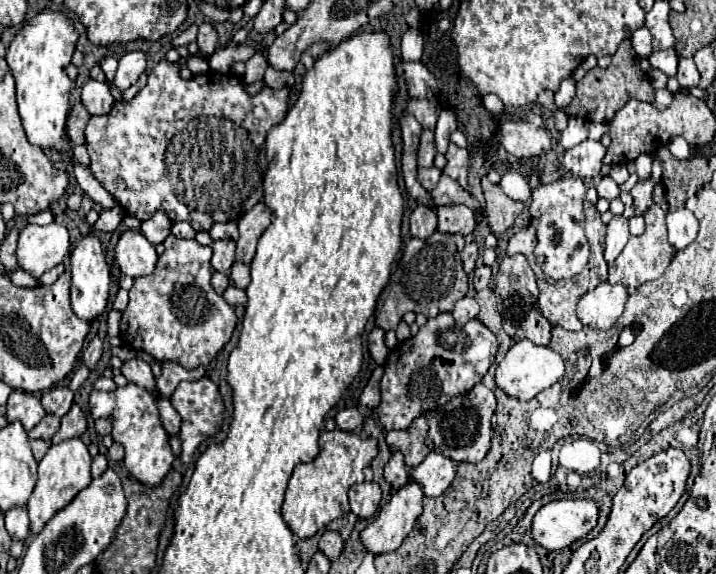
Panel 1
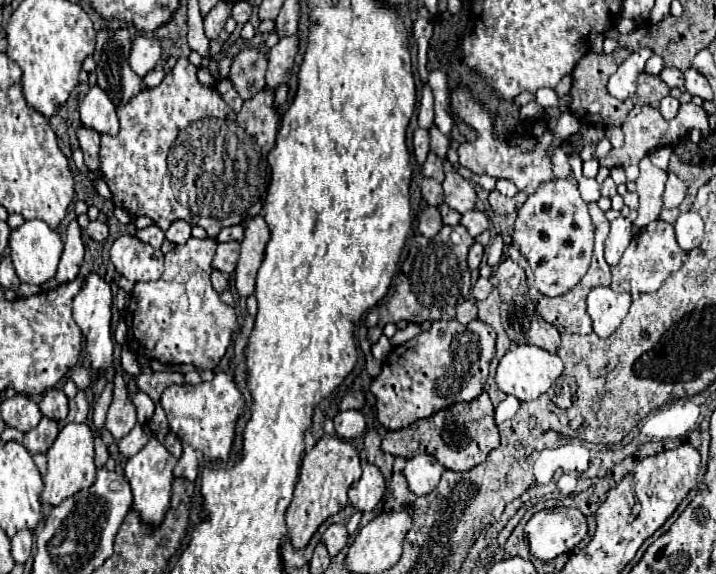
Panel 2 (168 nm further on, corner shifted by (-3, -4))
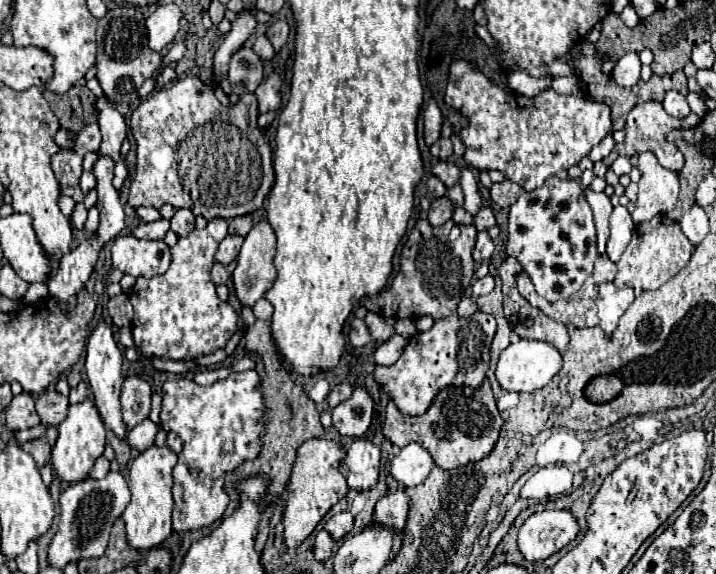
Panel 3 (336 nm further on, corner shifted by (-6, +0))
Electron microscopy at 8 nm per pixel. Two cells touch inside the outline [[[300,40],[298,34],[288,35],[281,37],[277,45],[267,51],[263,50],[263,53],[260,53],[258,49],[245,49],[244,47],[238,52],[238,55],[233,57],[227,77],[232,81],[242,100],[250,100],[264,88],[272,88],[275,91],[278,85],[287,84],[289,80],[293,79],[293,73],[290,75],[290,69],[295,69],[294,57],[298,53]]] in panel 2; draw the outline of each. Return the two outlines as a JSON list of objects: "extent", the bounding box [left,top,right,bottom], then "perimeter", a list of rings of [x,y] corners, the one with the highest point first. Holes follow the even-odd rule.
[{"extent":[266,34,300,91],"perimeter":[[[298,34],[281,37],[274,47],[267,49],[268,69],[266,72],[266,86],[273,91],[280,84],[287,84],[293,79],[293,73],[290,75],[290,69],[295,69],[294,57],[298,53],[298,43],[300,43]]]},{"extent":[228,48,268,100],"perimeter":[[[242,48],[238,55],[233,57],[228,78],[242,100],[250,100],[266,86],[266,72],[268,69],[266,51],[260,53],[258,49]]]}]

